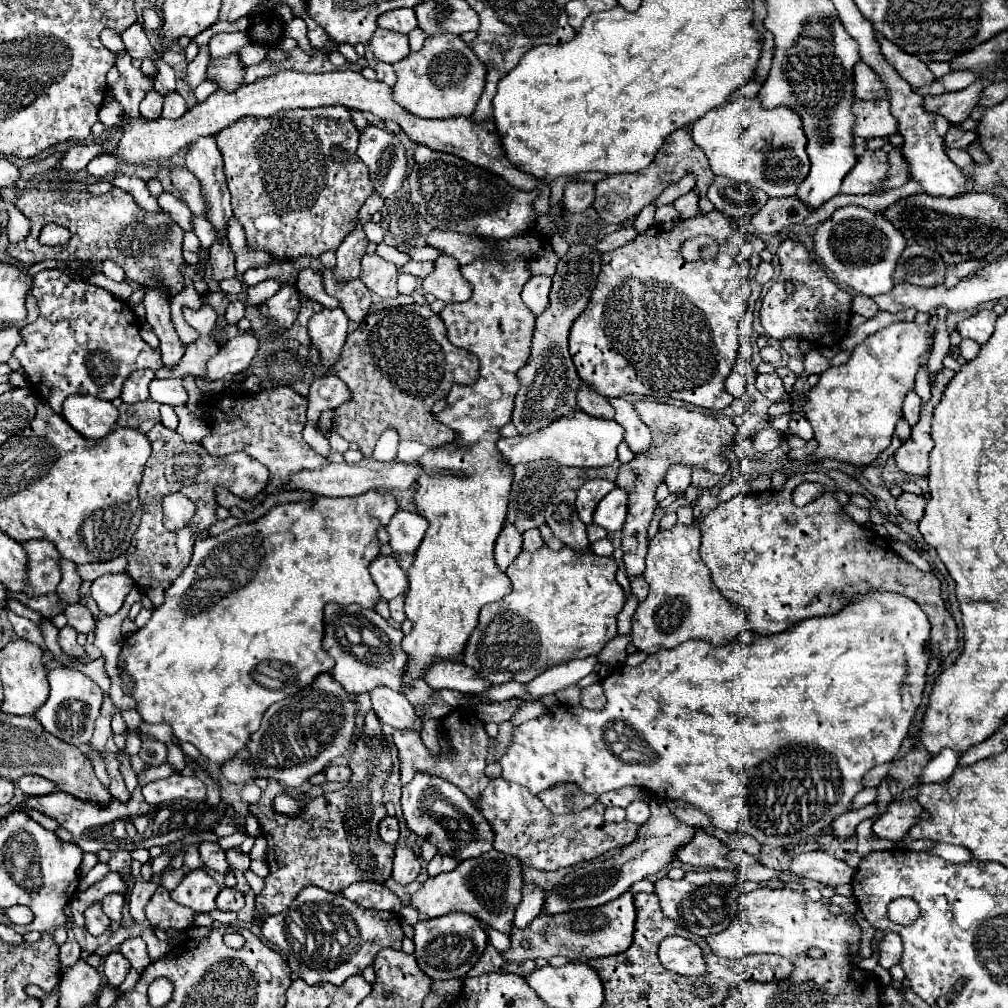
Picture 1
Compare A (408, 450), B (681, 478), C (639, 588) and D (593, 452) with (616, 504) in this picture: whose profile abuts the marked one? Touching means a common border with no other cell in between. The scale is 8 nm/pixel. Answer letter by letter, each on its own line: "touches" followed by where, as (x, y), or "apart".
A: apart
B: apart
C: apart
D: apart

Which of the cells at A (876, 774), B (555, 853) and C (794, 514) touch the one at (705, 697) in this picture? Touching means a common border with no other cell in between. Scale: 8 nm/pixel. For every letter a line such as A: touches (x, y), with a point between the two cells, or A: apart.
A: touches (871, 768)
B: touches (519, 785)
C: touches (855, 599)

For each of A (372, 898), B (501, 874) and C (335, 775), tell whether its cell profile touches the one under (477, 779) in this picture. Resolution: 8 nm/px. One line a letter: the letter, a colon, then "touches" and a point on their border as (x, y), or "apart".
A: apart
B: apart
C: apart

